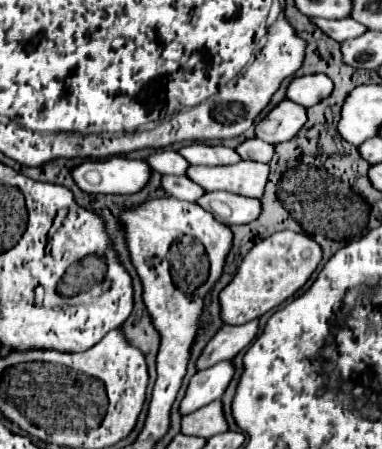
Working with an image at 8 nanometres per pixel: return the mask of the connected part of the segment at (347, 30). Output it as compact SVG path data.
M314 17L314 19L310 19L310 23L316 25L324 35L332 37L332 39L338 41L338 43L342 43L342 41L346 41L346 39L350 39L350 37L358 37L358 35L362 35L362 33L366 31L364 25L358 25L358 23L352 21L350 17L346 17L346 19L336 19L336 21Z

